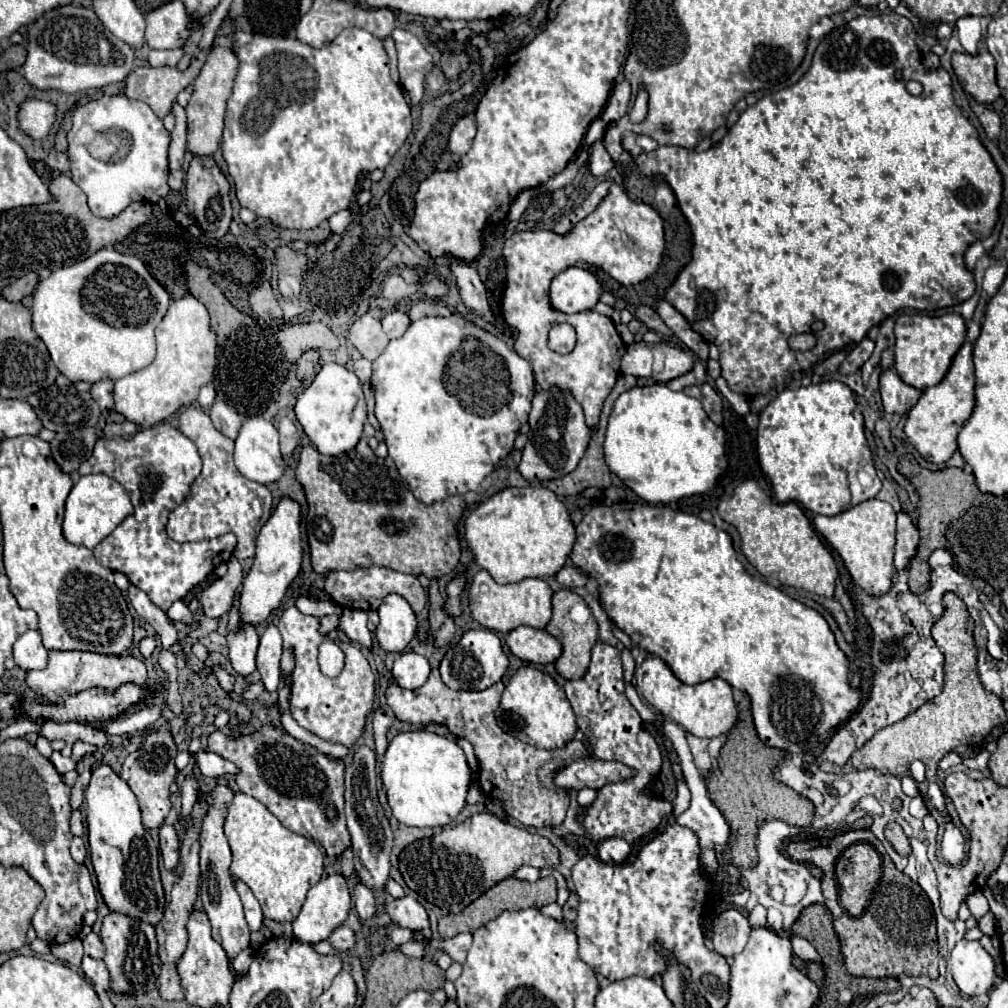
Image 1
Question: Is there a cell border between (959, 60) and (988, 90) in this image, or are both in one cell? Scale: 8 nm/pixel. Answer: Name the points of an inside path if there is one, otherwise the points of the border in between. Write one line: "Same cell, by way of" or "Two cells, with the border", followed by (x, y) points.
Same cell, by way of (981, 74)

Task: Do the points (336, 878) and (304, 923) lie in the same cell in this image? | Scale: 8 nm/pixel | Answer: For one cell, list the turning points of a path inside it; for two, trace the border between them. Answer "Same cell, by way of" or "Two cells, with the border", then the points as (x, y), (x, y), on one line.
Same cell, by way of (315, 902)

